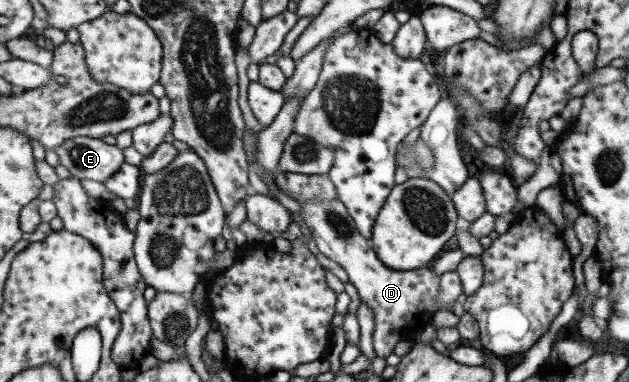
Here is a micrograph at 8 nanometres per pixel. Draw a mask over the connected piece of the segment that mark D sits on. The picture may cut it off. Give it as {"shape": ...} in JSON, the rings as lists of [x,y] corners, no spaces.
{"shape":[[[299,198],[299,200],[296,201],[299,203],[299,206],[301,206],[299,216],[303,218],[305,224],[312,233],[313,241],[316,244],[318,250],[322,252],[324,256],[336,262],[340,267],[342,267],[346,271],[346,274],[348,275],[348,280],[357,288],[360,299],[363,301],[363,303],[367,303],[367,305],[369,305],[369,307],[373,309],[373,313],[375,313],[376,322],[376,327],[374,330],[374,353],[376,354],[376,356],[380,356],[384,359],[387,358],[387,356],[391,356],[391,354],[395,352],[395,348],[397,348],[397,344],[399,344],[401,340],[411,339],[415,332],[423,330],[423,328],[425,328],[427,324],[431,325],[431,320],[433,320],[432,316],[435,316],[435,314],[439,312],[437,302],[439,300],[439,292],[441,290],[442,285],[442,278],[433,270],[433,268],[429,269],[427,267],[423,267],[417,270],[402,271],[388,267],[386,263],[384,263],[382,259],[379,258],[379,255],[372,246],[371,241],[367,240],[367,238],[363,238],[363,234],[358,231],[358,227],[355,224],[354,218],[351,216],[351,213],[348,212],[347,206],[345,206],[345,204],[340,199],[335,199],[334,201],[329,202],[321,202],[319,201],[319,199],[317,199],[317,201],[315,201],[315,199],[307,201],[307,199]]]}

